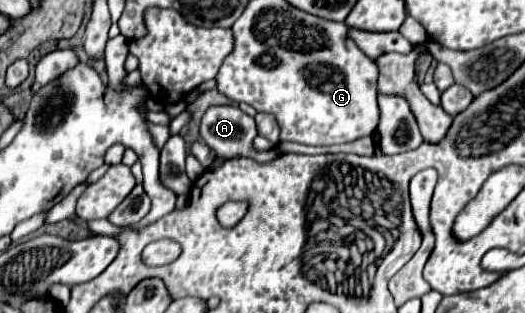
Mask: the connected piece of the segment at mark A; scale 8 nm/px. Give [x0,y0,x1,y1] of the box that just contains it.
[200,105,260,161]

